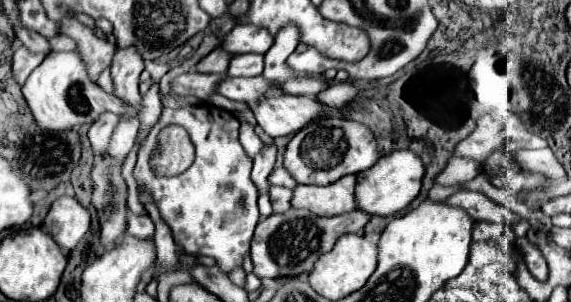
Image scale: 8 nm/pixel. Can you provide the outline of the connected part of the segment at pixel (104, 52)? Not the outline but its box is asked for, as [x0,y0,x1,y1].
[61,16,115,84]

